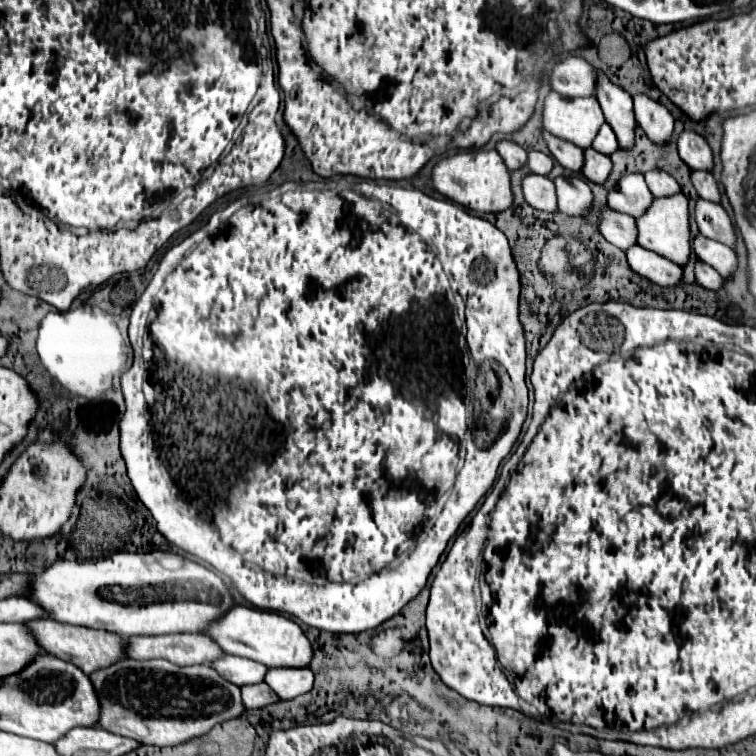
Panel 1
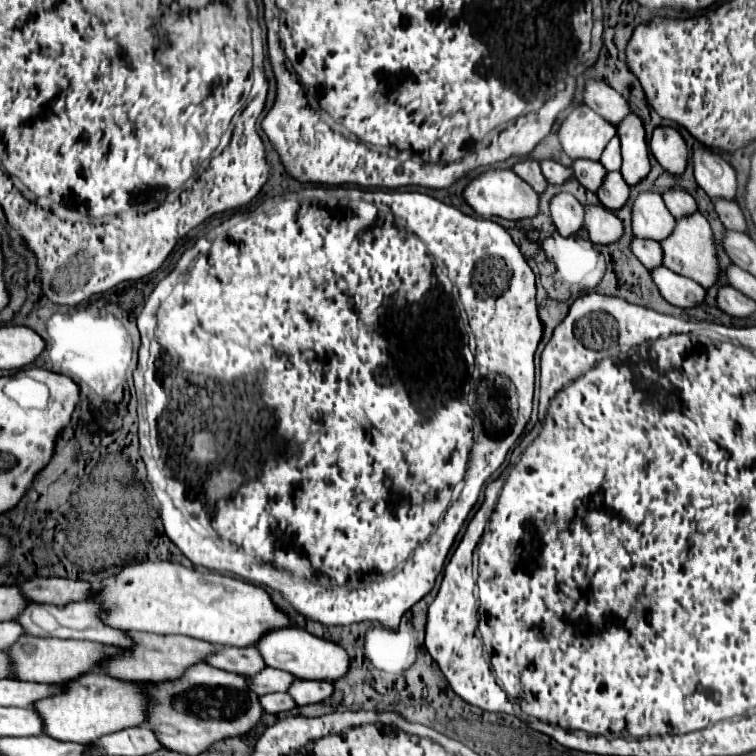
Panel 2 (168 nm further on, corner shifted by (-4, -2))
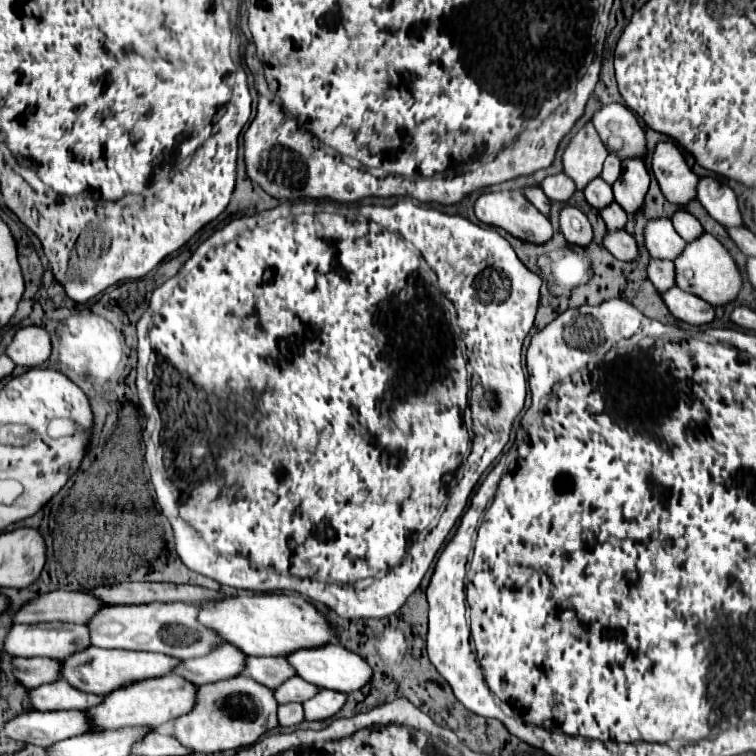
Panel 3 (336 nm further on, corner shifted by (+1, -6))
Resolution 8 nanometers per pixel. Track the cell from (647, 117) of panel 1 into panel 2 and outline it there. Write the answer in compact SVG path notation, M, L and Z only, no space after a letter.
M658 126L650 138L650 152L672 174L682 174L688 162L688 150L680 132L672 126Z

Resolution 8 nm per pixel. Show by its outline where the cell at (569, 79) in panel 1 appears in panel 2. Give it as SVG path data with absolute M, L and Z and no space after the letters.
M590 78L586 82L584 88L584 96L582 96L584 104L590 106L596 114L600 114L602 118L606 118L608 122L612 122L614 126L628 114L632 112L628 102L614 90L610 88L606 82Z

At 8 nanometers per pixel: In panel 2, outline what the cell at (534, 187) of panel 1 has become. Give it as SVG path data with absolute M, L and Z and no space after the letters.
M560 192L550 200L550 216L562 236L570 236L582 228L582 204L568 192Z

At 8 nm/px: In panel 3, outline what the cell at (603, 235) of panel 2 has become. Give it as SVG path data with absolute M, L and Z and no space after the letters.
M625 230L621 232L607 232L605 236L605 248L617 258L617 260L623 260L623 262L633 262L639 258L639 248L637 248L637 242L631 234L627 234Z

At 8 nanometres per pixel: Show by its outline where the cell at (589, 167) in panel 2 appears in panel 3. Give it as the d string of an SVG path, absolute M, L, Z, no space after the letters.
M597 178L597 180L589 182L587 188L583 190L583 194L585 194L585 200L597 210L607 208L613 202L613 190L603 178Z

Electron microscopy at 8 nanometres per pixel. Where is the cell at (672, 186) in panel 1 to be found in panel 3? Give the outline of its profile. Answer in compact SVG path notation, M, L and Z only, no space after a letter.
M677 210L677 214L671 218L671 222L683 240L695 240L697 236L701 236L705 232L703 226L699 224L699 220L685 210Z

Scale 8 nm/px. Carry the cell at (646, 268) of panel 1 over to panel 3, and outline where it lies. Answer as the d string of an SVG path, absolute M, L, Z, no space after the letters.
M677 286L667 290L663 294L663 300L665 300L669 312L681 322L701 326L701 324L711 324L715 318L715 308L709 302L705 302L689 292L683 292Z

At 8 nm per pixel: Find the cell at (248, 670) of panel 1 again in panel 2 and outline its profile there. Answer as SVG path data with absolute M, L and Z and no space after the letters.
M264 668L262 672L254 676L244 676L250 690L254 690L258 696L270 694L270 692L286 692L288 686L294 682L294 676L284 670L276 668Z

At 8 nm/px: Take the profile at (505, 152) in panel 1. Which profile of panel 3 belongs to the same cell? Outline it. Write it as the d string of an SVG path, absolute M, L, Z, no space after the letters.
M527 188L525 190L525 198L543 214L543 216L547 216L549 218L549 210L551 210L551 202L549 202L549 198L543 194L543 190L541 188Z

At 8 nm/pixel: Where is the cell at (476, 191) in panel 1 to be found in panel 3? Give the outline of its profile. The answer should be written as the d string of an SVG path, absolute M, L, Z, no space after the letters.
M499 190L499 192L481 194L475 202L475 216L479 218L479 222L483 222L487 226L503 228L503 230L507 230L509 234L513 234L515 238L519 238L523 242L545 244L553 236L551 222L533 204L529 204L527 198L517 190Z

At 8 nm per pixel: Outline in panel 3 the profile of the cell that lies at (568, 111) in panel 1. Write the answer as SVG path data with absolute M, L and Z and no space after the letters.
M585 124L569 142L563 154L563 172L575 182L577 190L583 190L593 178L601 174L601 166L607 158L607 148L597 136L593 124Z

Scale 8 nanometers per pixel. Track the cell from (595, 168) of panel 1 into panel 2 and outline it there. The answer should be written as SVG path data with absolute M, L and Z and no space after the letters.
M608 172L602 180L602 186L598 188L598 198L608 210L618 210L626 204L628 200L628 190L630 186L622 180L620 172Z

